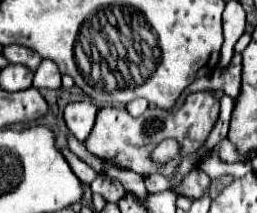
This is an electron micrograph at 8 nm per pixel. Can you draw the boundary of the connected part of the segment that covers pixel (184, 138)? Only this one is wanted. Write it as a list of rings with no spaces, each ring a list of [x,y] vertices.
[[[195,92],[195,94],[187,96],[185,104],[177,112],[149,108],[139,118],[133,118],[125,108],[111,108],[111,106],[99,108],[97,122],[95,122],[89,138],[85,140],[85,146],[91,154],[95,154],[99,158],[109,158],[115,164],[119,164],[127,170],[133,170],[141,176],[149,176],[155,172],[173,176],[173,172],[177,168],[177,160],[171,166],[161,168],[161,166],[153,166],[153,162],[149,160],[149,154],[165,138],[175,138],[181,144],[181,156],[199,150],[199,146],[205,142],[205,138],[209,136],[211,128],[215,126],[217,116],[219,116],[221,94],[223,92],[219,92],[219,94],[217,92]]]

